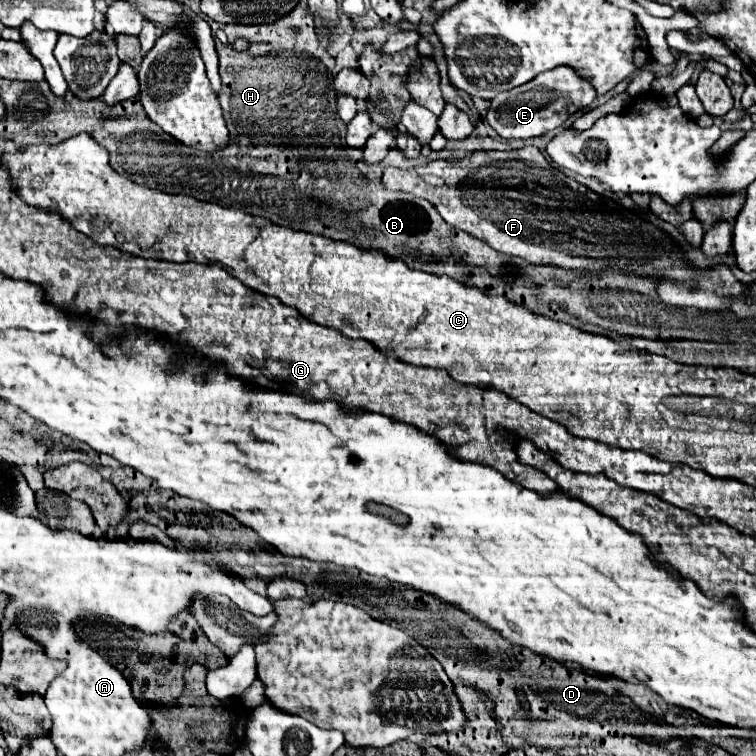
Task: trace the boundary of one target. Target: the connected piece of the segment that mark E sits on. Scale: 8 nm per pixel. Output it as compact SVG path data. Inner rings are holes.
M562 65L544 71L536 79L494 97L490 101L492 105L488 109L486 119L494 127L494 131L504 139L530 139L560 127L568 115L588 107L594 99L596 99L594 85L588 79L580 77L576 69Z

